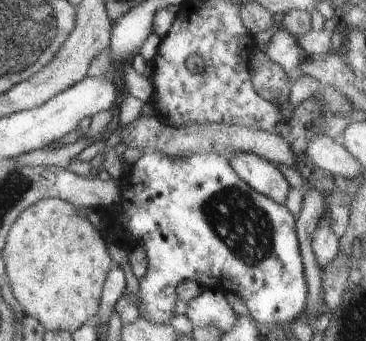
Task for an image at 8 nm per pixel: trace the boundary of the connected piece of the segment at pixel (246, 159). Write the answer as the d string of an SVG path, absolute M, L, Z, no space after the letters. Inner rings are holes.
M236 153L230 157L229 163L254 191L276 203L286 203L290 185L276 164L252 153Z

